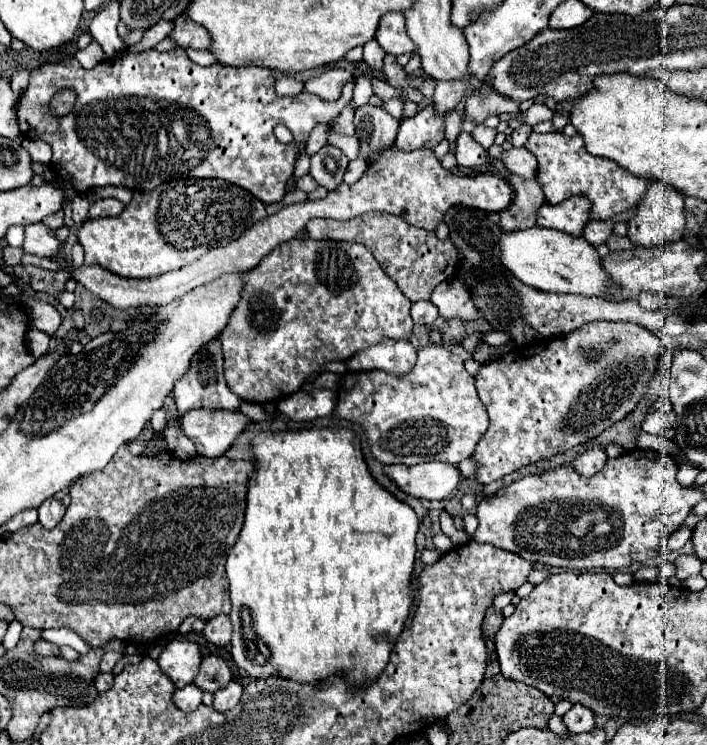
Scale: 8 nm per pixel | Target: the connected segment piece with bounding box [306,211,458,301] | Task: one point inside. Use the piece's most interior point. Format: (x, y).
(416, 259)

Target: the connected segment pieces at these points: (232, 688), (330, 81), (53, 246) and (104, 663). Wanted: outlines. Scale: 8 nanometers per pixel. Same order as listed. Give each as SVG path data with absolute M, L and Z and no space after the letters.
M232 681L232 683L228 683L228 687L224 687L224 689L220 689L220 691L214 693L212 707L216 711L230 711L232 707L238 705L240 695L242 695L242 685L236 683L236 681Z
M328 69L320 77L308 79L304 83L304 91L306 93L312 93L312 95L318 95L324 101L336 101L340 97L340 93L342 93L344 83L350 77L352 77L350 71L344 71L344 69Z
M32 223L24 227L24 253L32 253L38 257L52 257L58 251L58 241L54 231L50 231L44 223Z
M111 651L105 653L100 662L100 671L102 671L102 673L112 671L112 669L114 669L114 665L117 664L121 657L122 654L119 652Z

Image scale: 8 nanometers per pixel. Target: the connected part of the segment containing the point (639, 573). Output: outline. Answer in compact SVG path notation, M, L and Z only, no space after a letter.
M644 565L632 573L634 581L656 581L656 577L658 577L658 567L650 567L650 565Z

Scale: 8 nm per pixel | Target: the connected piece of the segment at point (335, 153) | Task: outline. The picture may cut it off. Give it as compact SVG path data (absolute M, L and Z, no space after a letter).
M326 145L316 155L312 155L310 175L316 179L318 185L326 187L328 191L334 191L342 183L346 165L348 165L348 157L340 149Z

